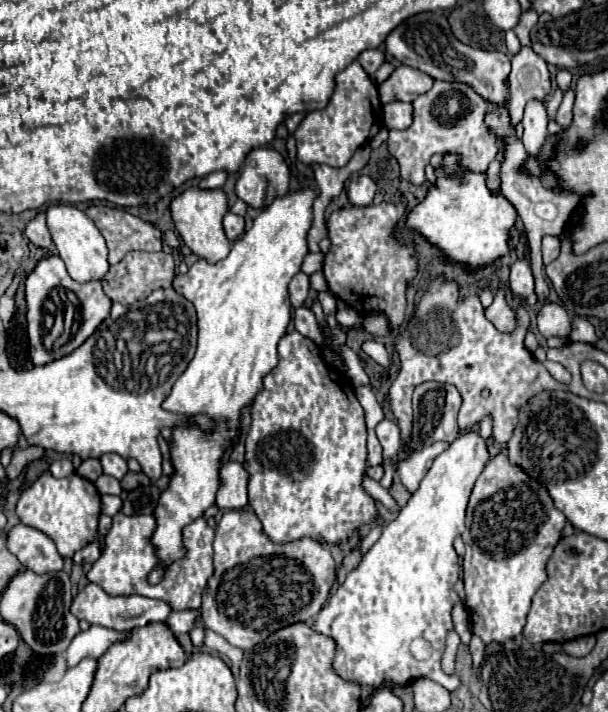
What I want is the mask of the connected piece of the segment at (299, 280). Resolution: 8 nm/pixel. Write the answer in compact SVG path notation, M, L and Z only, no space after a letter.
M300 271L300 273L290 281L290 287L288 287L288 291L290 291L290 303L292 303L294 309L304 305L306 297L308 297L308 289L310 289L310 285L308 285L308 275Z

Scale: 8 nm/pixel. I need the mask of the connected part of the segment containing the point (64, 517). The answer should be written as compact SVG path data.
M48 471L42 473L34 485L22 491L16 515L24 525L30 525L42 533L46 533L54 543L62 557L72 559L76 551L92 543L98 535L98 517L100 517L100 493L92 481L72 473L64 479L54 479Z

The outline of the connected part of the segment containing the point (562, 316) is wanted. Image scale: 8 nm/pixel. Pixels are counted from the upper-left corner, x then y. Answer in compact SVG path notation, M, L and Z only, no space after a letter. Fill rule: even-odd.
M544 303L538 311L538 329L544 337L568 337L570 319L562 305Z

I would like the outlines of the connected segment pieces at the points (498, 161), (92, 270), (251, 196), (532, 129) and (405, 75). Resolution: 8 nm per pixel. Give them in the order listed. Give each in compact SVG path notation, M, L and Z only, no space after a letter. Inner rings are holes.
M500 143L500 151L498 151L496 159L490 163L488 179L486 179L486 185L492 193L500 193L500 165L502 165L502 159L504 159L504 145Z
M50 205L48 211L48 229L52 233L54 245L58 249L58 255L66 263L66 269L70 277L78 283L88 283L94 279L102 279L108 271L108 249L102 233L96 229L94 221L72 205Z
M252 149L236 181L236 195L254 209L264 209L290 189L290 169L284 157L270 149Z
M530 101L524 109L524 119L522 119L522 143L526 147L526 153L530 157L538 157L546 139L548 139L548 117L546 117L546 103L544 101Z
M400 65L392 77L380 85L380 101L406 101L412 103L418 95L430 91L434 85L434 79L418 69L412 69L408 65Z

